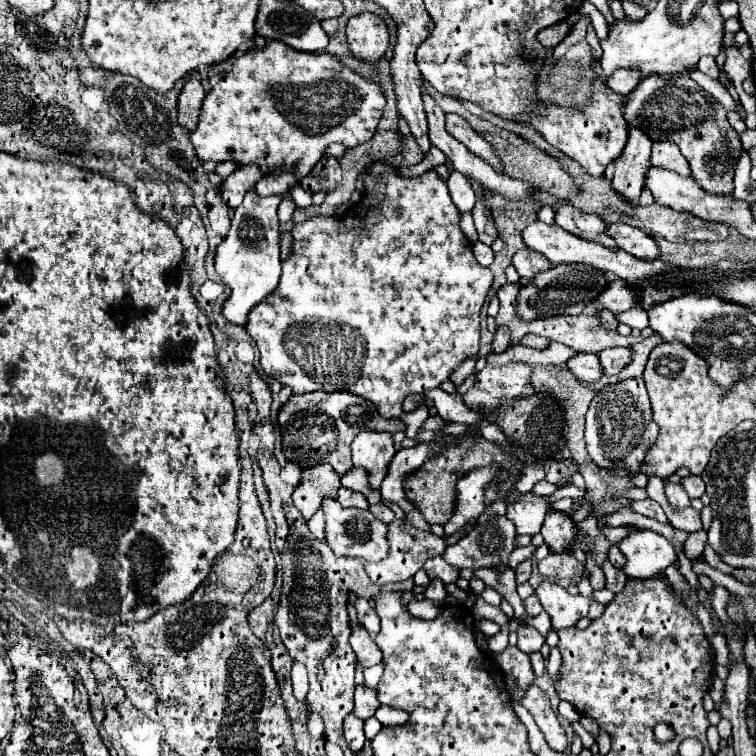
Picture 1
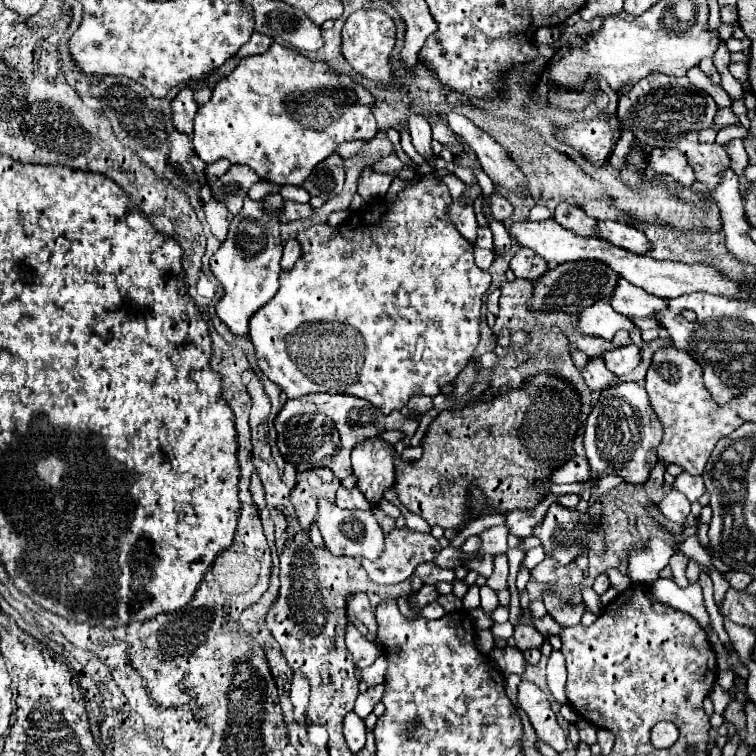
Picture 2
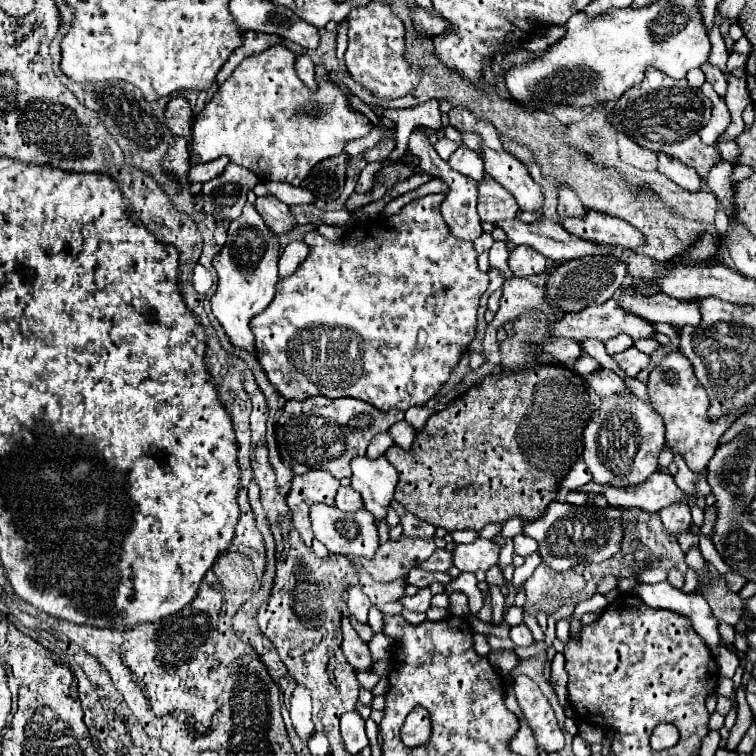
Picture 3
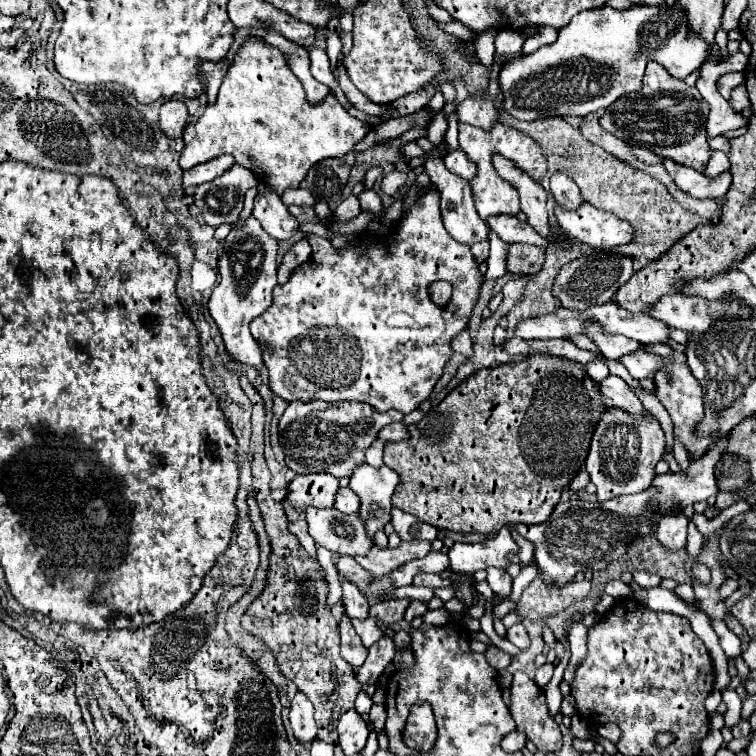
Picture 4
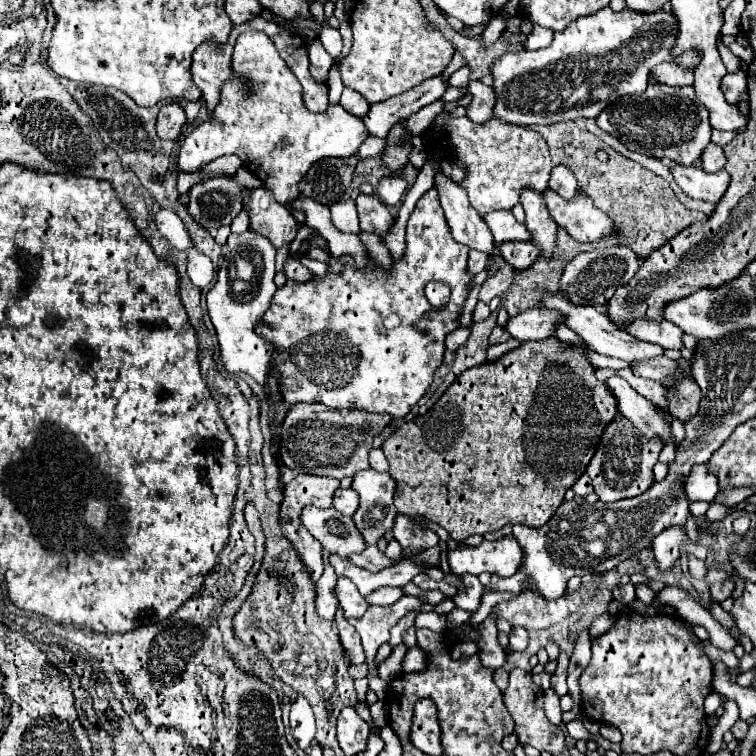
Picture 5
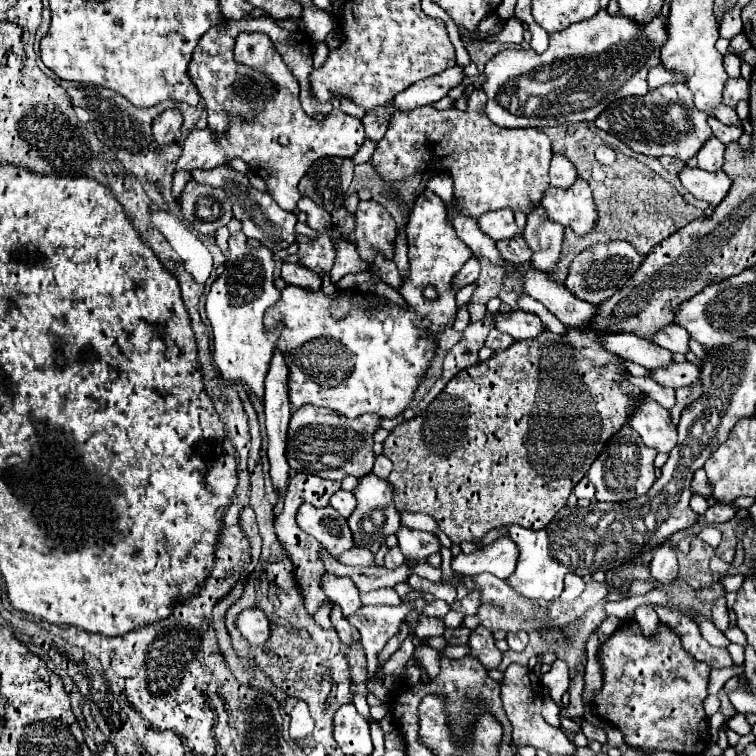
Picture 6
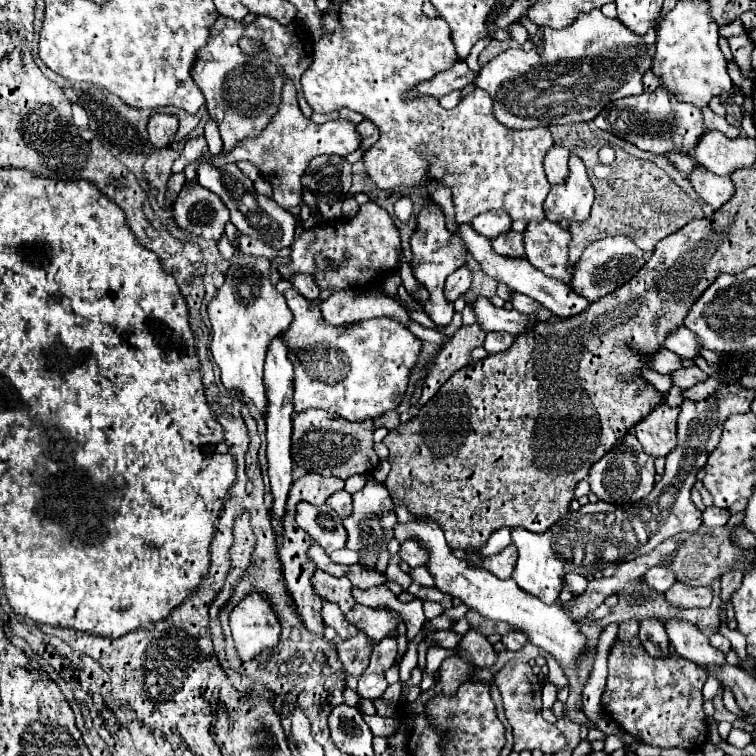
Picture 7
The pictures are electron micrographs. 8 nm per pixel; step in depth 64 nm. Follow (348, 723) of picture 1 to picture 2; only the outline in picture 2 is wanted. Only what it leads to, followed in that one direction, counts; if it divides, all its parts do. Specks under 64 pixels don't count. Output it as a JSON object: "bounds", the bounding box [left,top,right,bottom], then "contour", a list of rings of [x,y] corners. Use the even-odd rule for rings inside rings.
{"bounds":[344,712,366,754],"contour":[[[348,712],[344,716],[344,738],[352,754],[364,748],[364,738],[366,736],[366,724],[362,718],[358,718],[354,712]]]}

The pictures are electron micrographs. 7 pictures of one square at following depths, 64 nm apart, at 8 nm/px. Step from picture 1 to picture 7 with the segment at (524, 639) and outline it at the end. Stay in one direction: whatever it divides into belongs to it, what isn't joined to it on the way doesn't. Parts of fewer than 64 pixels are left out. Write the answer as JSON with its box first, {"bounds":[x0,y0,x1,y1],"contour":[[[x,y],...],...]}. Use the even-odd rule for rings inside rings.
{"bounds":[502,630,526,650],"contour":[[[510,630],[508,634],[502,636],[502,644],[508,650],[520,650],[526,644],[526,636],[522,632],[518,632],[518,630]]]}

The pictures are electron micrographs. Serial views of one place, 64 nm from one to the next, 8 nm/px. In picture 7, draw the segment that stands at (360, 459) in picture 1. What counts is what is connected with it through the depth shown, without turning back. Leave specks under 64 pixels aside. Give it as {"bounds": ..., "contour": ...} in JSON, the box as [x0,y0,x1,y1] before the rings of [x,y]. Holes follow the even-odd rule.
{"bounds":[344,478,398,568],"contour":[[[370,478],[366,482],[366,486],[360,492],[356,492],[352,498],[354,498],[354,512],[352,512],[352,516],[348,516],[344,520],[344,528],[348,532],[346,548],[354,550],[354,552],[360,552],[360,566],[376,568],[378,554],[382,550],[386,550],[388,542],[394,538],[394,524],[398,522],[394,512],[392,512],[394,504],[390,500],[390,494],[388,494],[386,486],[376,482],[374,478]]]}

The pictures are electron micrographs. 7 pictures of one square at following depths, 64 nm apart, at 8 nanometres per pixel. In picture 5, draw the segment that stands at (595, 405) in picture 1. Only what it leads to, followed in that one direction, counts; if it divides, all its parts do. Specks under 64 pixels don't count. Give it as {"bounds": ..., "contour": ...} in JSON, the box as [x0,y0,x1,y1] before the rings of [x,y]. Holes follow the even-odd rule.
{"bounds":[586,418,662,502],"contour":[[[616,418],[612,424],[608,424],[600,440],[600,446],[596,448],[596,454],[586,468],[586,474],[590,476],[598,498],[602,502],[614,502],[614,500],[634,498],[644,494],[654,482],[652,468],[658,462],[660,450],[662,450],[662,442],[658,440],[648,442],[642,436],[642,432],[638,432],[626,418]]]}

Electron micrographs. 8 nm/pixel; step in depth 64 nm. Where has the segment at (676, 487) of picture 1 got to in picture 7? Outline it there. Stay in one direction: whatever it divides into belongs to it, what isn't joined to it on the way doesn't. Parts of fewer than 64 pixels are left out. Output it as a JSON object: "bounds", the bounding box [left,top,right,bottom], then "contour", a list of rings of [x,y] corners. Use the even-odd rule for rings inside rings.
{"bounds":[642,566,676,594],"contour":[[[656,566],[656,568],[648,570],[642,580],[644,580],[644,584],[646,584],[650,590],[654,590],[656,594],[664,594],[664,592],[674,584],[676,576],[674,576],[672,570],[662,568],[662,566]]]}

